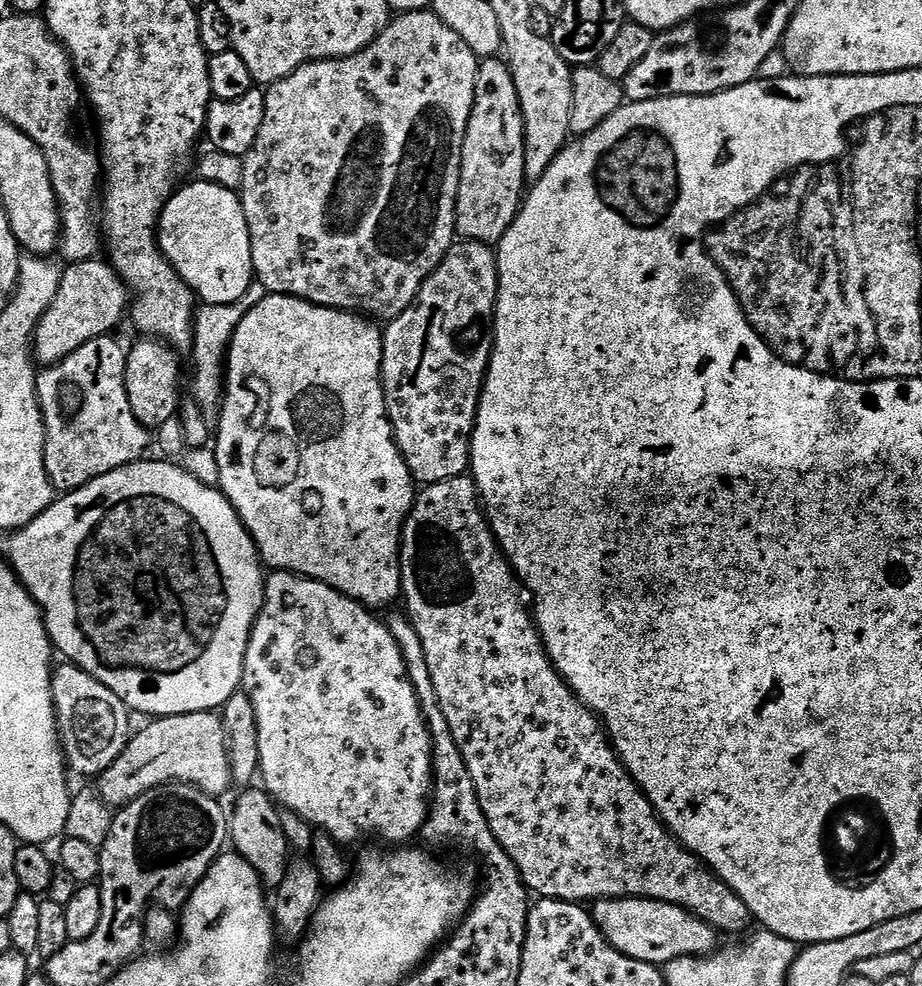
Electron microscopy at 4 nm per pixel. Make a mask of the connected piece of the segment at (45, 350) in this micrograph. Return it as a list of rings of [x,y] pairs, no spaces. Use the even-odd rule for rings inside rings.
[[[100,258],[78,260],[67,265],[60,277],[57,296],[50,302],[50,310],[40,319],[34,337],[34,356],[41,365],[59,364],[78,346],[99,336],[115,333],[120,319],[130,308],[130,293],[112,265]]]

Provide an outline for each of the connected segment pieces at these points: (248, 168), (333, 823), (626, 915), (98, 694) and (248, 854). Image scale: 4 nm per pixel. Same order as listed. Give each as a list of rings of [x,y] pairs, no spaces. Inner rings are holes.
[[[402,12],[389,19],[378,38],[353,56],[337,60],[312,60],[303,64],[294,74],[267,85],[266,118],[262,118],[262,130],[254,146],[243,157],[244,177],[238,193],[245,208],[249,226],[250,246],[253,252],[255,279],[264,287],[265,293],[277,296],[297,296],[323,308],[343,308],[346,312],[363,314],[377,321],[391,322],[399,318],[414,302],[425,278],[442,262],[457,239],[456,199],[460,185],[462,146],[466,138],[466,126],[474,110],[474,90],[480,69],[480,60],[431,12]]]
[[[273,571],[264,586],[264,604],[248,639],[244,659],[242,691],[254,702],[254,714],[258,718],[258,754],[260,755],[259,779],[264,779],[264,788],[277,800],[281,809],[298,814],[312,823],[313,829],[327,832],[341,845],[363,836],[381,836],[388,846],[404,846],[423,829],[428,821],[429,797],[434,792],[432,770],[432,735],[420,708],[420,699],[414,686],[408,681],[406,662],[402,650],[383,619],[373,614],[354,598],[334,590],[308,576],[297,576],[295,572]]]
[[[623,896],[620,900],[595,901],[590,911],[608,941],[622,954],[638,962],[663,966],[679,956],[711,956],[718,948],[716,929],[693,912],[670,902]]]
[[[64,662],[52,673],[52,697],[56,707],[56,726],[60,729],[60,746],[64,749],[64,759],[67,767],[80,776],[99,777],[115,762],[119,754],[127,747],[132,737],[130,730],[130,710],[125,706],[114,690],[102,686],[98,678],[86,674],[77,664]]]
[[[248,786],[236,800],[236,805],[230,808],[228,835],[234,851],[260,876],[265,889],[276,890],[287,874],[290,863],[290,849],[288,839],[282,830],[281,809],[272,805],[272,800],[264,792],[259,792],[256,786]]]

